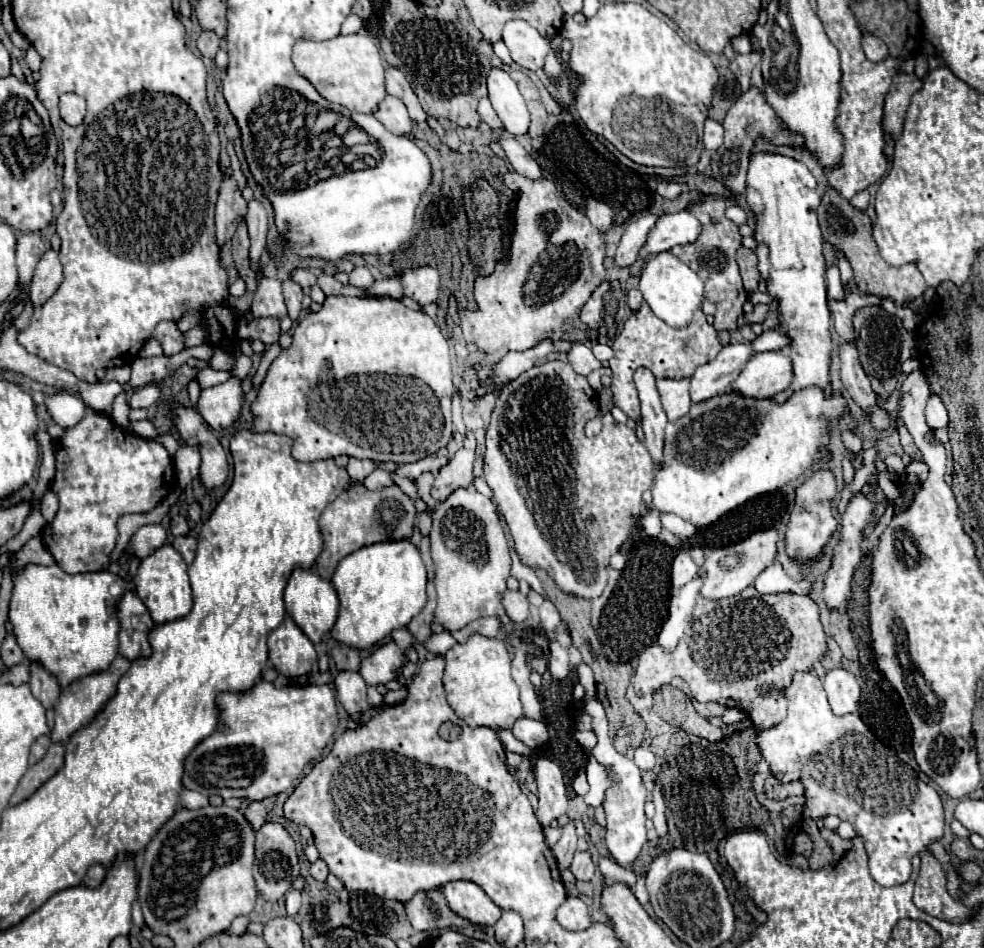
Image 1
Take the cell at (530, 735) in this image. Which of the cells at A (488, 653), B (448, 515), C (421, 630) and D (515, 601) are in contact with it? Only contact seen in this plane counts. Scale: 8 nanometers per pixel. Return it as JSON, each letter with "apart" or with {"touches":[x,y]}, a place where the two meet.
{"A":{"touches":[516,720]},"B":{"touches":[532,718]},"C":"apart","D":"apart"}

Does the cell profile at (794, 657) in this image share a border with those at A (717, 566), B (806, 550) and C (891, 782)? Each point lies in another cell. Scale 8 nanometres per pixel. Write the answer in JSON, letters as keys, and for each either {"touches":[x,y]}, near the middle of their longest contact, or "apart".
{"A":{"touches":[727,596]},"B":"apart","C":{"touches":[786,699]}}

